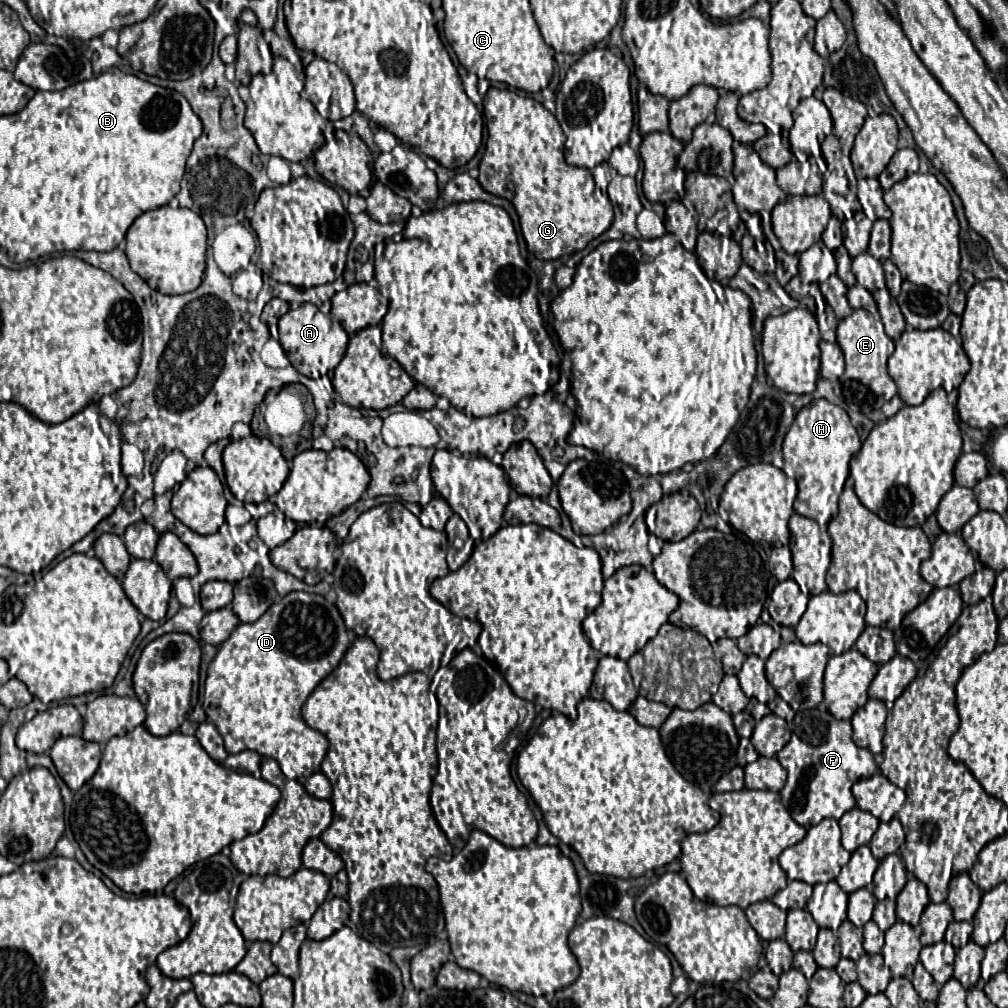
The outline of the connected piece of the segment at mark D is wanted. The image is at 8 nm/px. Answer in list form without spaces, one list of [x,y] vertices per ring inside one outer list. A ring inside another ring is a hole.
[[[290,592],[290,596],[284,596],[280,602],[272,604],[254,624],[238,624],[232,636],[220,646],[216,658],[210,662],[204,684],[206,716],[222,734],[228,754],[252,750],[260,756],[274,758],[284,776],[290,780],[302,782],[318,772],[320,762],[328,752],[328,740],[302,720],[300,708],[312,690],[338,666],[348,646],[350,640],[338,608],[326,602],[320,594]]]

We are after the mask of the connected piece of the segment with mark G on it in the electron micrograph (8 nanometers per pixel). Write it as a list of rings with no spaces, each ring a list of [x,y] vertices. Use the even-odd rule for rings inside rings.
[[[490,88],[484,98],[484,118],[488,126],[486,152],[480,162],[478,182],[490,194],[508,198],[522,224],[522,236],[531,256],[540,260],[558,260],[562,254],[572,254],[584,250],[588,242],[598,238],[610,228],[614,219],[613,206],[606,193],[598,190],[588,168],[568,166],[564,160],[566,136],[552,112],[548,112],[540,102],[528,96],[518,96],[510,90]]]

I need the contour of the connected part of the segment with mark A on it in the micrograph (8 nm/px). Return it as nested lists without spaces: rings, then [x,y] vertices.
[[[302,304],[296,310],[288,310],[280,318],[278,330],[280,330],[280,344],[288,360],[300,374],[308,378],[320,378],[330,370],[334,370],[348,346],[348,334],[338,324],[338,320],[332,320],[329,314],[323,314],[314,304]]]

